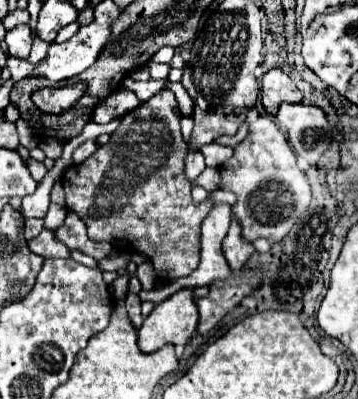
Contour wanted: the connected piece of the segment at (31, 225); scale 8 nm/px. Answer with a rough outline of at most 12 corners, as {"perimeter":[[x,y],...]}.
{"perimeter":[[25,219],[25,239],[43,231],[43,219]]}

